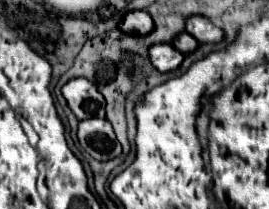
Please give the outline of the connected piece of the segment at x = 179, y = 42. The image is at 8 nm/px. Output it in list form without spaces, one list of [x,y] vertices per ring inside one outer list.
[[[182,31],[178,37],[174,37],[172,47],[178,49],[180,53],[190,53],[190,51],[194,51],[198,47],[198,41],[194,41],[192,35],[188,35],[186,31]]]

